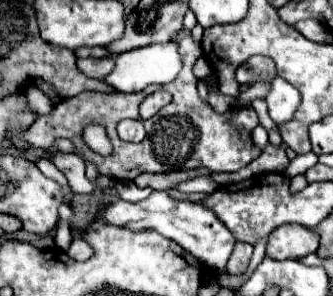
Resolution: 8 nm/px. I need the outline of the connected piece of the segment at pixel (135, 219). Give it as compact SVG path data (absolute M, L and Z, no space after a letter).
M154 191L148 199L130 203L130 201L114 201L108 205L108 209L98 211L96 219L102 219L106 225L116 225L116 227L126 227L130 231L142 231L142 229L154 229L162 233L162 237L170 237L178 245L182 245L188 253L194 253L210 271L222 273L226 267L226 261L236 245L234 235L218 221L218 217L206 209L200 203L192 201L174 201L170 199L164 191Z

